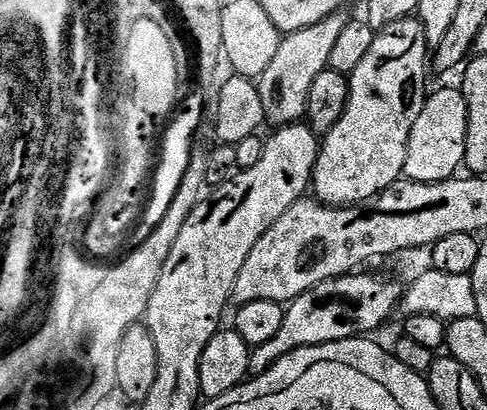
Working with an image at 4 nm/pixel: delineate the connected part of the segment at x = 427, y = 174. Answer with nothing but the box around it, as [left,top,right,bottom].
[403,87,467,184]

